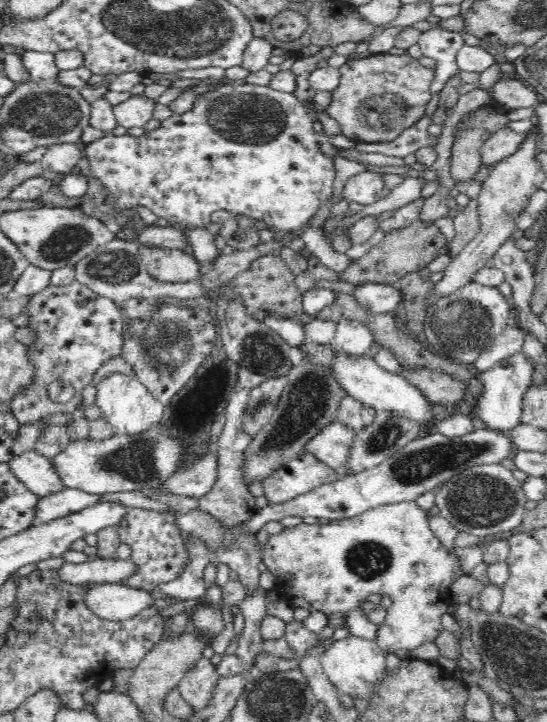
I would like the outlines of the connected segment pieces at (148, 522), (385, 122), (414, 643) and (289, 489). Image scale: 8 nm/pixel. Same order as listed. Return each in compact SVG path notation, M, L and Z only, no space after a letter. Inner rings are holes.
M132 508L125 519L118 524L120 541L131 547L131 558L138 570L124 580L124 585L144 591L156 591L168 582L173 582L187 568L189 553L183 543L177 516L171 512Z
M379 53L364 60L350 60L339 68L341 82L338 89L332 93L333 100L326 108L326 114L337 120L344 136L360 142L394 142L404 128L414 126L426 112L432 99L430 86L435 79L435 70L424 68L419 60L414 60L409 54L392 56Z
M415 501L378 506L355 518L328 524L301 523L294 528L284 528L279 534L270 536L262 558L278 579L274 589L289 606L323 612L326 616L340 614L344 618L341 626L347 628L349 636L374 639L386 655L397 650L410 652L440 637L442 616L447 613L447 606L453 604L450 586L457 580L456 570L461 569L458 561L459 557L450 554L432 533L426 511ZM370 594L392 597L392 606L387 609L386 620L380 626L360 609L360 604L366 602Z
M306 451L272 472L262 484L269 504L274 505L283 504L341 477L333 468Z

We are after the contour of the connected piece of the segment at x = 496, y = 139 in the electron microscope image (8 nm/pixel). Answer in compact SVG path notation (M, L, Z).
M509 126L495 132L482 145L481 158L484 165L494 166L496 162L506 160L518 150L525 139L525 133L514 132Z

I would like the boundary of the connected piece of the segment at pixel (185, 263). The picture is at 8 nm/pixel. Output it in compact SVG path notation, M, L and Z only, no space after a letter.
M137 239L134 240L136 243L138 243L138 247L139 247L139 253L141 254L142 260L144 265L146 265L146 269L148 269L148 273L150 273L150 275L152 275L152 277L156 277L156 279L158 279L158 281L166 281L166 283L178 283L178 282L182 282L182 281L191 281L191 280L198 280L199 277L201 276L200 274L200 266L202 266L193 255L188 255L185 251L180 250L180 249L166 249L164 247L150 247L150 245L142 245L139 244L139 242L137 242Z

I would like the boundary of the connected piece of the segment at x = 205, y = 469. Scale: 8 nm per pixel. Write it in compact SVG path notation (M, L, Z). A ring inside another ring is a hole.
M213 449L208 451L202 458L196 459L192 465L178 469L177 474L170 476L156 489L168 491L174 495L202 499L214 486L216 474L218 474L216 458L218 458L216 451Z

